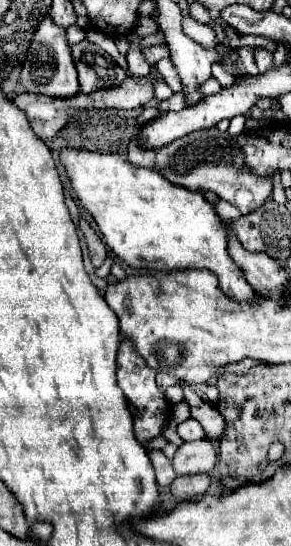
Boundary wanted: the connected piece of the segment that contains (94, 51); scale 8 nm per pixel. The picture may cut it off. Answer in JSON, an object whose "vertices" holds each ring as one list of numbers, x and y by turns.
{"vertices":[[90,41,72,45,72,57,78,69,82,93,118,87,126,79,126,73,120,69,120,65,116,65,106,51]]}

